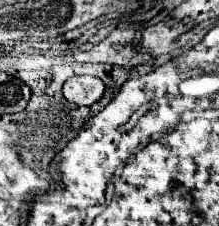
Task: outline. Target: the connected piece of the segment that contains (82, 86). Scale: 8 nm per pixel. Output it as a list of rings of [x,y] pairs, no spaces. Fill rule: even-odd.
[[[74,76],[66,80],[62,92],[76,106],[92,106],[104,96],[104,82],[94,76]]]

